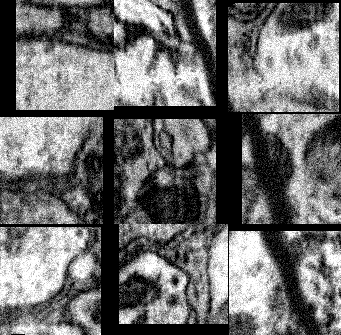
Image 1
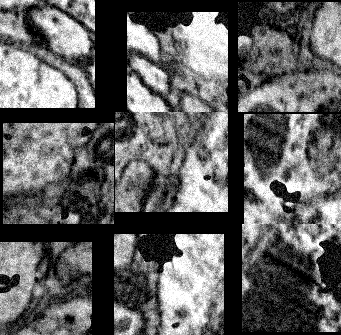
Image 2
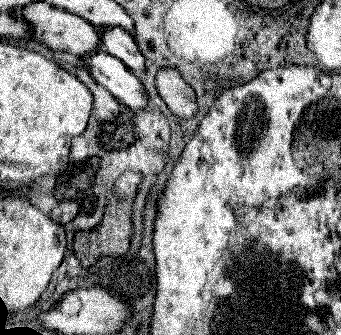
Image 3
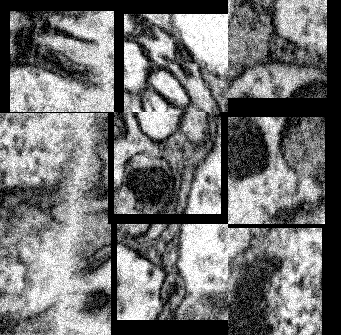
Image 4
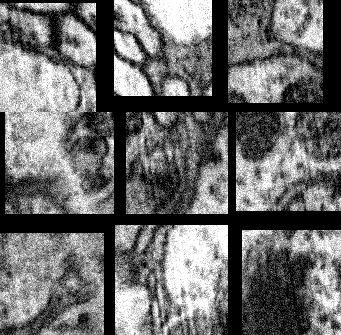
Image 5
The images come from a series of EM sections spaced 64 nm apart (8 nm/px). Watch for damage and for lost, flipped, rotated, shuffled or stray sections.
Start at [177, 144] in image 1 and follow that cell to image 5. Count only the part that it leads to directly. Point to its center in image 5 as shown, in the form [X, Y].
[127, 80]

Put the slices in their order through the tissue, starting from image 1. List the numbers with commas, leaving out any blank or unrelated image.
1, 4, 5, 2, 3

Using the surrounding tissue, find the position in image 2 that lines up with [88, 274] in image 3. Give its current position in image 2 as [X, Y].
[66, 292]

